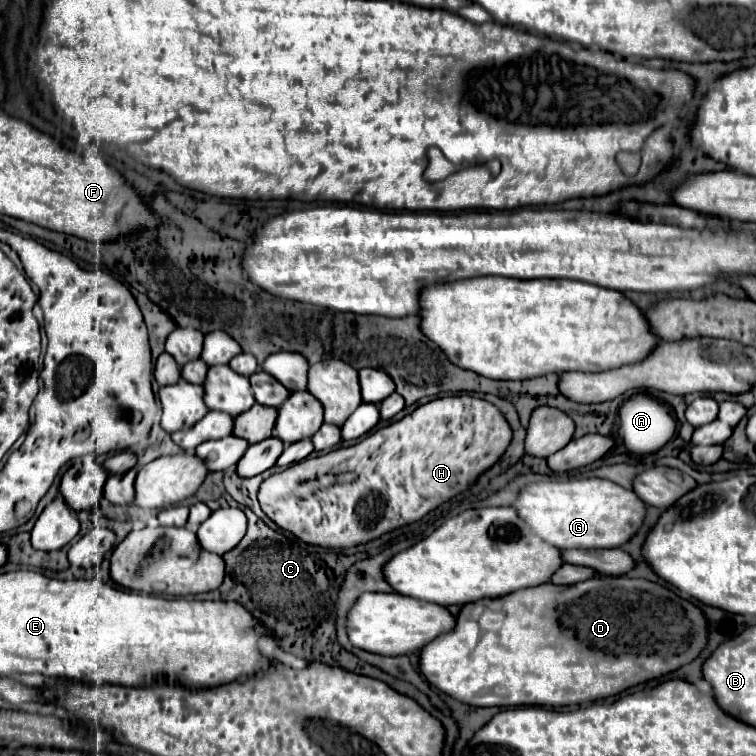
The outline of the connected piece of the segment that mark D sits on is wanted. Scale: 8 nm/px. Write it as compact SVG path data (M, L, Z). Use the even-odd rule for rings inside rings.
M590 578L572 586L556 586L556 584L540 584L540 586L532 586L532 588L522 588L516 590L512 594L506 594L502 598L482 598L476 602L470 602L466 606L460 608L458 616L456 616L456 624L452 630L436 636L432 642L424 644L418 650L418 666L420 666L420 674L432 684L436 686L440 692L452 696L458 702L464 702L468 706L576 706L576 704L584 704L584 702L594 702L594 700L602 700L608 696L614 696L626 688L632 688L636 684L642 684L646 680L658 678L666 672L672 672L688 662L692 662L700 650L706 644L706 620L700 612L698 606L694 606L690 600L680 598L676 592L642 580L642 578Z

